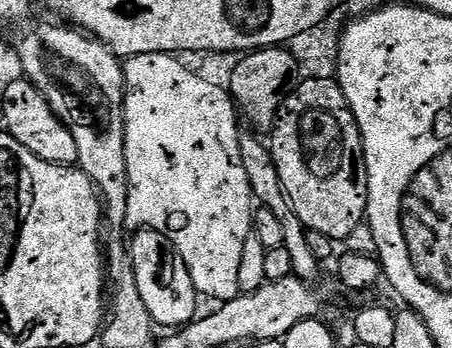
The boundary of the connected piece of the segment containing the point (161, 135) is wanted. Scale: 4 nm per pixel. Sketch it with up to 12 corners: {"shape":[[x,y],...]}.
{"shape":[[176,55],[123,60],[127,226],[237,299],[238,108]]}

